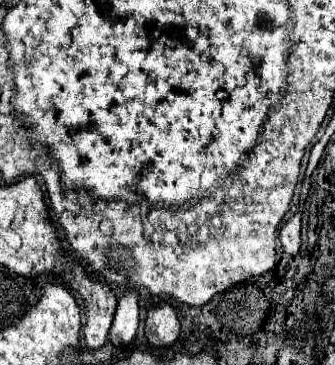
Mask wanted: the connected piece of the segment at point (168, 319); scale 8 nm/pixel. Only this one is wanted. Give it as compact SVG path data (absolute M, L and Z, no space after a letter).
M163 303L147 313L145 337L157 349L171 347L179 337L179 319L169 303Z

